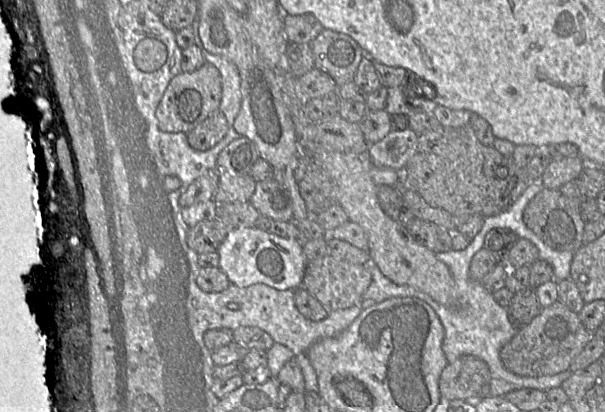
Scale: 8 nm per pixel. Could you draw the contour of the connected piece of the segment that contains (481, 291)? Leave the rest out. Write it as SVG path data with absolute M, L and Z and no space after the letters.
M533 181L508 210L498 215L485 217L481 230L464 250L455 251L451 249L448 252L435 253L437 259L448 266L454 278L457 288L457 304L455 306L442 305L428 294L412 286L395 284L372 263L369 263L368 265L372 281L363 294L362 300L373 300L376 303L380 303L393 297L419 298L433 308L444 327L442 348L448 363L452 363L464 355L473 355L483 359L487 363L492 379L503 379L507 382L513 383L516 386L516 389L536 388L547 391L549 388L562 386L563 382L572 375L570 369L555 375L527 377L514 374L504 368L499 356L500 350L514 337L519 329L516 329L510 323L507 308L502 307L494 300L493 293L488 290L482 282L473 280L469 276L469 268L472 258L475 253L483 248L485 236L488 231L493 228L508 228L515 232L519 238L525 238L536 246L539 252L539 259L542 259L551 265L553 269L553 280L558 282L570 278L571 263L574 252L558 251L551 248L537 237L523 221L523 211L526 205L543 188L544 187L539 181Z

